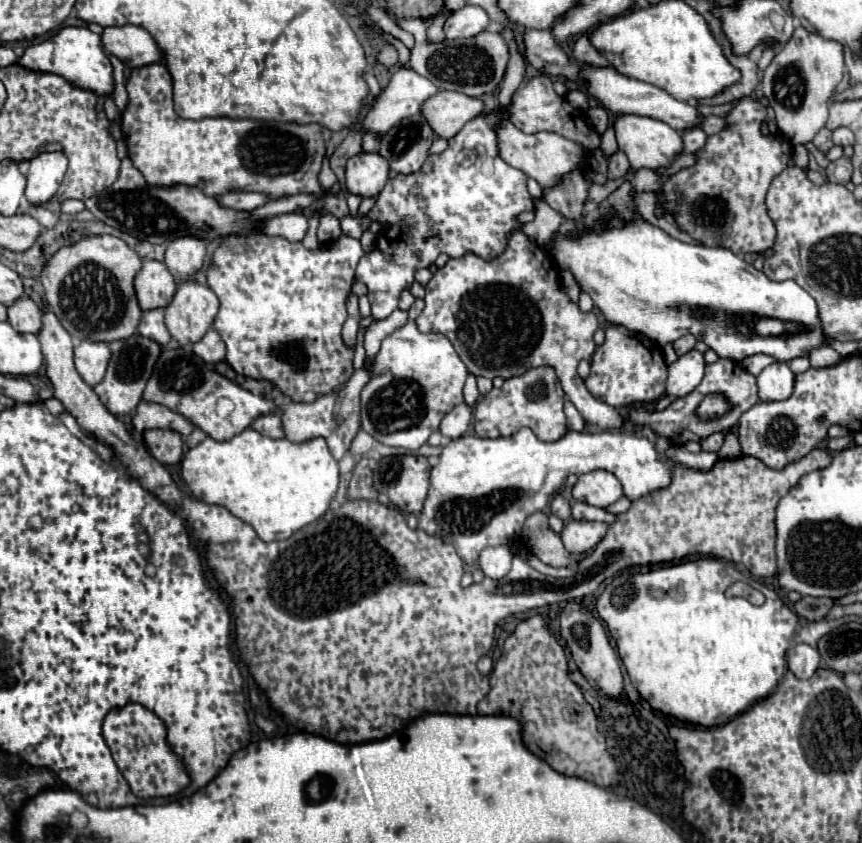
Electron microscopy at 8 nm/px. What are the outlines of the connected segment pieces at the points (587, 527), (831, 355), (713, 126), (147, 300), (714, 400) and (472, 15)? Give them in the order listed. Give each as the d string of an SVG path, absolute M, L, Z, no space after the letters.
M569 520L561 532L565 548L573 554L585 554L593 550L605 536L609 524L589 522L589 520Z
M823 346L823 348L813 350L811 356L809 356L809 360L811 360L813 368L827 368L831 364L837 364L841 360L841 356L831 346Z
M709 116L709 118L703 118L703 122L701 122L701 130L707 132L709 136L719 134L723 128L727 128L727 122L719 116Z
M145 260L135 276L135 294L141 310L165 308L175 296L177 284L163 262Z
M711 394L711 396L707 396L703 402L701 402L701 406L699 406L699 414L703 416L703 418L709 418L709 416L713 416L713 414L723 414L723 412L727 412L729 410L729 404L727 404L727 400L723 398L723 396L719 396L719 394Z
M463 6L461 10L453 12L445 24L445 36L449 40L455 38L469 38L477 36L489 24L489 16L479 6Z

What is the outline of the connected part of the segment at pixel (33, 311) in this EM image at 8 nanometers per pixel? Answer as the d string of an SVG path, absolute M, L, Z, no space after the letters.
M21 298L9 308L9 324L17 332L29 332L29 334L39 334L39 328L43 326L43 312L41 308L29 300Z

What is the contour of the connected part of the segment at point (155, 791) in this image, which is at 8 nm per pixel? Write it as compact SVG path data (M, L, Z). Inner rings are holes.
M127 704L125 708L111 710L103 722L103 736L135 796L173 796L189 784L183 762L171 752L165 742L165 724L141 704Z

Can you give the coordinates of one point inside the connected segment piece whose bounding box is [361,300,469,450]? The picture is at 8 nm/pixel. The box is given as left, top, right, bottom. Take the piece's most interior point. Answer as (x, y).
(417, 378)

